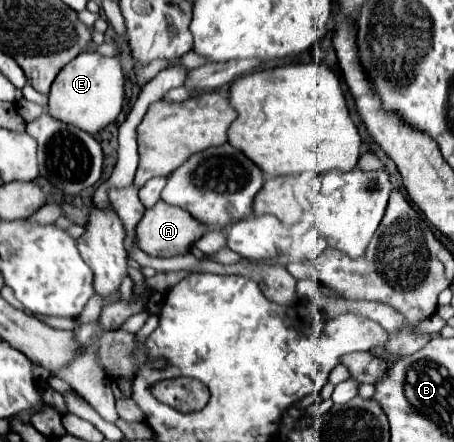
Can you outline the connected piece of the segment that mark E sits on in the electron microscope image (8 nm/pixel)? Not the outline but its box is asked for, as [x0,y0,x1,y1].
[48,51,124,135]

